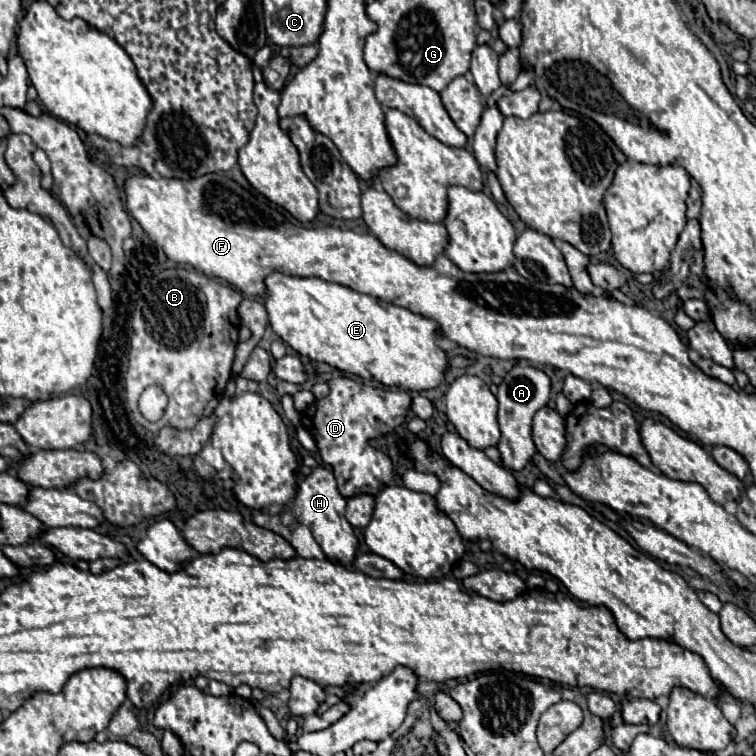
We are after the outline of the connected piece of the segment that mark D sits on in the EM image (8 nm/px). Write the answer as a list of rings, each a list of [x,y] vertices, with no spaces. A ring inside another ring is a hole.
[[[339,376],[332,379],[330,395],[314,401],[314,405],[302,413],[302,425],[312,433],[322,461],[332,467],[338,489],[344,497],[358,493],[376,495],[392,481],[390,459],[382,451],[368,447],[368,441],[376,439],[378,435],[388,435],[398,425],[402,425],[408,415],[410,403],[412,397],[406,391],[366,387],[364,383]]]

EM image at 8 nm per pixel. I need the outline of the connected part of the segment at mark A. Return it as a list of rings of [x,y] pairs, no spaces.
[[[516,365],[510,373],[506,373],[504,381],[498,387],[498,423],[500,423],[500,441],[498,451],[502,465],[510,471],[520,471],[526,467],[526,463],[536,453],[536,447],[532,443],[532,417],[534,413],[548,403],[550,397],[550,379],[542,369],[536,369],[532,365]]]

